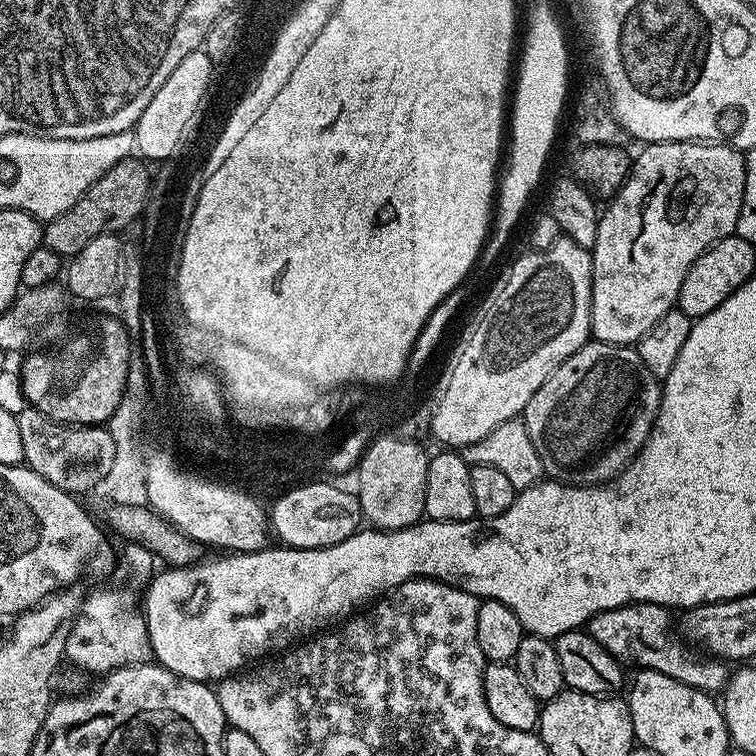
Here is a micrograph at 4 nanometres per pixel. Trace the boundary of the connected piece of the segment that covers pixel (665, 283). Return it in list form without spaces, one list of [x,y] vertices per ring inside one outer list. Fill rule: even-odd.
[[[663,140],[660,144],[645,143],[641,148],[644,149],[631,161],[624,184],[607,201],[608,209],[605,207],[601,211],[598,238],[590,249],[592,254],[592,309],[590,310],[592,331],[590,336],[593,341],[601,344],[635,345],[670,309],[677,307],[682,282],[686,278],[690,266],[694,266],[696,259],[707,248],[713,248],[719,240],[725,240],[727,236],[735,233],[738,214],[742,210],[746,174],[744,173],[745,157],[742,155],[741,149],[734,148],[727,142],[701,142],[699,140]]]

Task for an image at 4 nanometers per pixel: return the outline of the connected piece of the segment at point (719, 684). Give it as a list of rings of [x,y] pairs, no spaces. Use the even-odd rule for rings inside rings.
[[[623,604],[620,608],[599,612],[589,618],[586,631],[621,665],[636,664],[637,669],[653,668],[686,686],[694,686],[709,694],[723,693],[728,685],[729,665],[693,651],[674,631],[672,616],[673,613],[663,604]]]

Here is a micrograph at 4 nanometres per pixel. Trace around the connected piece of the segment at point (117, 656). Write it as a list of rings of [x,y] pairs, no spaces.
[[[116,584],[90,590],[66,638],[64,655],[67,663],[96,676],[107,675],[126,665],[149,663],[153,659],[152,647],[143,611],[138,607],[138,596]]]

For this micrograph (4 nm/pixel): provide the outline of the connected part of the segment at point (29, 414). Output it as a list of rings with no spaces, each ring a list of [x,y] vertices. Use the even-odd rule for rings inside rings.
[[[31,406],[23,408],[16,421],[27,467],[34,469],[51,485],[58,486],[64,492],[78,496],[80,492],[93,491],[113,463],[115,444],[107,427],[61,424]]]

